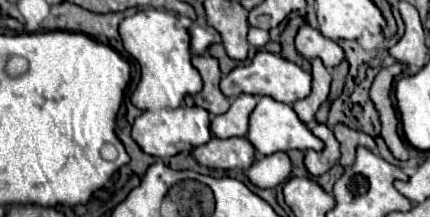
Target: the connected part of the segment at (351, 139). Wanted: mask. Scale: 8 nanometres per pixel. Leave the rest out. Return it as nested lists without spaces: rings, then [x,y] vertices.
[[[337,124],[333,128],[333,132],[335,132],[335,138],[341,144],[341,160],[339,162],[341,162],[343,168],[353,166],[353,162],[355,162],[355,148],[357,146],[365,146],[365,148],[373,148],[375,146],[375,140],[369,134],[359,132],[359,130],[351,130],[345,124]]]

